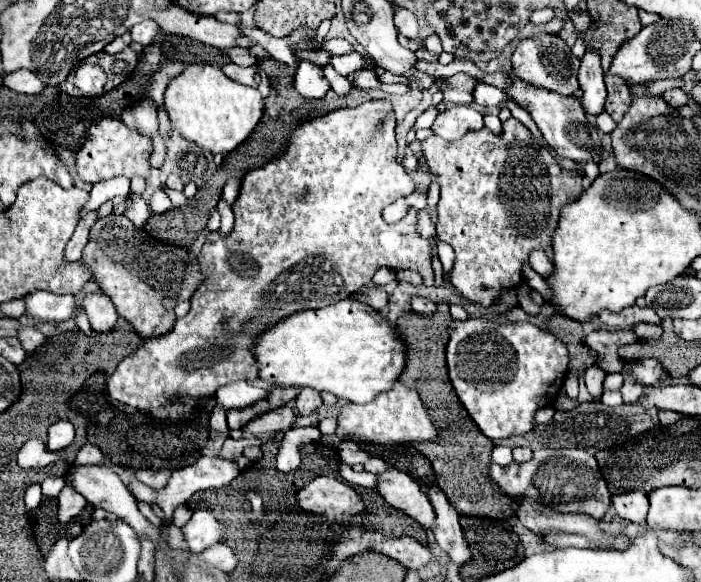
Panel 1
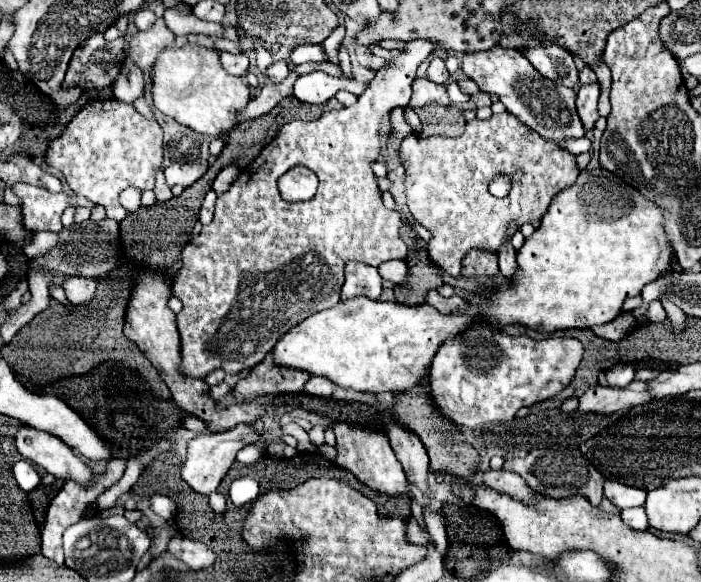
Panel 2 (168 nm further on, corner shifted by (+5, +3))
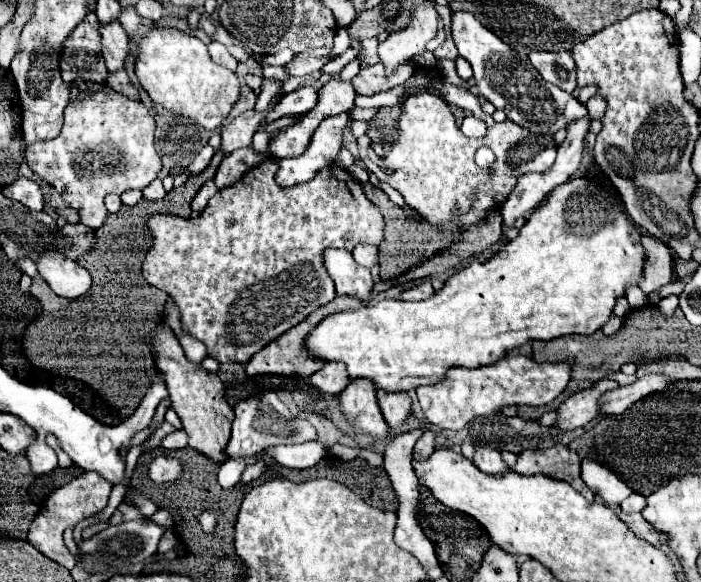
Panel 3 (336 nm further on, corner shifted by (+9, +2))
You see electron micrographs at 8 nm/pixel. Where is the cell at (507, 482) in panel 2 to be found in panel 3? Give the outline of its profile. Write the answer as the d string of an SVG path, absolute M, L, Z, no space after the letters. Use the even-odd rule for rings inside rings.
M477 447L475 465L487 475L505 475L509 471L509 465L501 459L501 453L491 447Z

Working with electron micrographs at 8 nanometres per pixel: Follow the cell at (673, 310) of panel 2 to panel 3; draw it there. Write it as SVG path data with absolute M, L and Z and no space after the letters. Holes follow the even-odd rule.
M643 235L643 247L647 251L647 261L639 287L651 295L673 281L673 255L665 243L653 239L651 235Z

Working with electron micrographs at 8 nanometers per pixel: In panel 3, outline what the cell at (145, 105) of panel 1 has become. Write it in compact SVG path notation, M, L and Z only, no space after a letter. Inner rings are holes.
M113 21L105 27L99 27L99 33L103 37L103 57L109 73L125 69L125 59L129 55L129 37L123 27Z

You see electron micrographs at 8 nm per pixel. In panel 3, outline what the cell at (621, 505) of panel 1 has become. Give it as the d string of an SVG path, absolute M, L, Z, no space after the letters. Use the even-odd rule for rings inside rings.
M583 459L581 473L583 473L583 481L587 483L587 487L595 495L599 495L607 505L619 505L633 493L621 479L617 479L615 473L611 473L609 469L605 469L603 465L595 461Z

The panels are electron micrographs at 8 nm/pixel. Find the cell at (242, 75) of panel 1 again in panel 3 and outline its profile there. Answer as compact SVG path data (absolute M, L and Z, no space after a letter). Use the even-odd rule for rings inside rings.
M213 41L213 43L209 45L209 55L211 55L211 59L213 59L215 63L219 63L219 65L223 65L223 67L231 69L231 71L235 71L235 69L237 69L237 65L239 65L239 63L237 63L237 59L229 55L227 47L225 47L225 45L221 45L221 43L217 43L217 41Z

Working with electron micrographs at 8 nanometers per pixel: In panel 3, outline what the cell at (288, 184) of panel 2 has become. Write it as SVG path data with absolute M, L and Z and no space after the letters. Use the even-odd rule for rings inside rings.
M339 113L327 117L313 133L313 139L303 155L293 159L279 159L279 171L275 181L281 187L293 187L299 183L307 183L315 177L315 173L325 167L329 161L335 161L341 149L341 133L347 125L347 113Z

